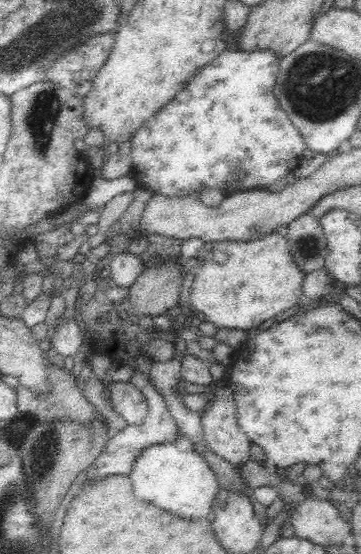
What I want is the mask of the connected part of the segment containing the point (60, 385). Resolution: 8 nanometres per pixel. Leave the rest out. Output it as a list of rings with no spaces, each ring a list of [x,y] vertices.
[[[51,365],[47,376],[53,392],[36,399],[32,407],[36,421],[71,420],[80,426],[104,422],[109,429],[101,414],[86,400],[84,391],[78,387],[69,371]]]

